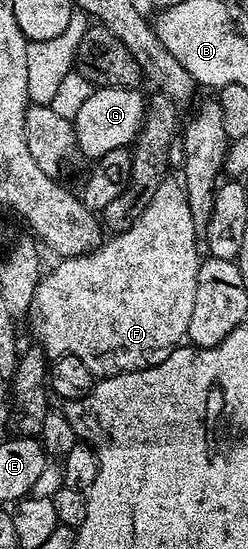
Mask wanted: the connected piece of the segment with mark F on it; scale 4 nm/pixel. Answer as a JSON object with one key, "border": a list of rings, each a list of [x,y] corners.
{"border":[[[172,176],[165,177],[164,182],[158,184],[158,192],[154,192],[150,204],[145,206],[144,211],[140,213],[139,224],[129,225],[117,234],[120,234],[117,238],[112,238],[109,242],[107,239],[90,254],[57,261],[55,263],[57,266],[49,274],[47,271],[41,277],[38,288],[34,292],[34,300],[30,311],[32,330],[36,333],[37,340],[40,341],[41,347],[39,346],[39,349],[53,359],[62,356],[78,356],[78,360],[82,360],[82,364],[86,364],[86,368],[90,368],[93,376],[125,374],[131,370],[144,370],[148,366],[162,364],[162,360],[166,360],[166,356],[170,356],[170,352],[174,352],[176,347],[187,339],[190,316],[194,316],[194,292],[198,288],[198,268],[202,261],[202,250],[200,254],[199,248],[196,247],[198,231],[194,224],[194,216],[190,216],[190,200],[188,199],[188,193],[184,191],[183,181],[176,179],[175,182]]]}

